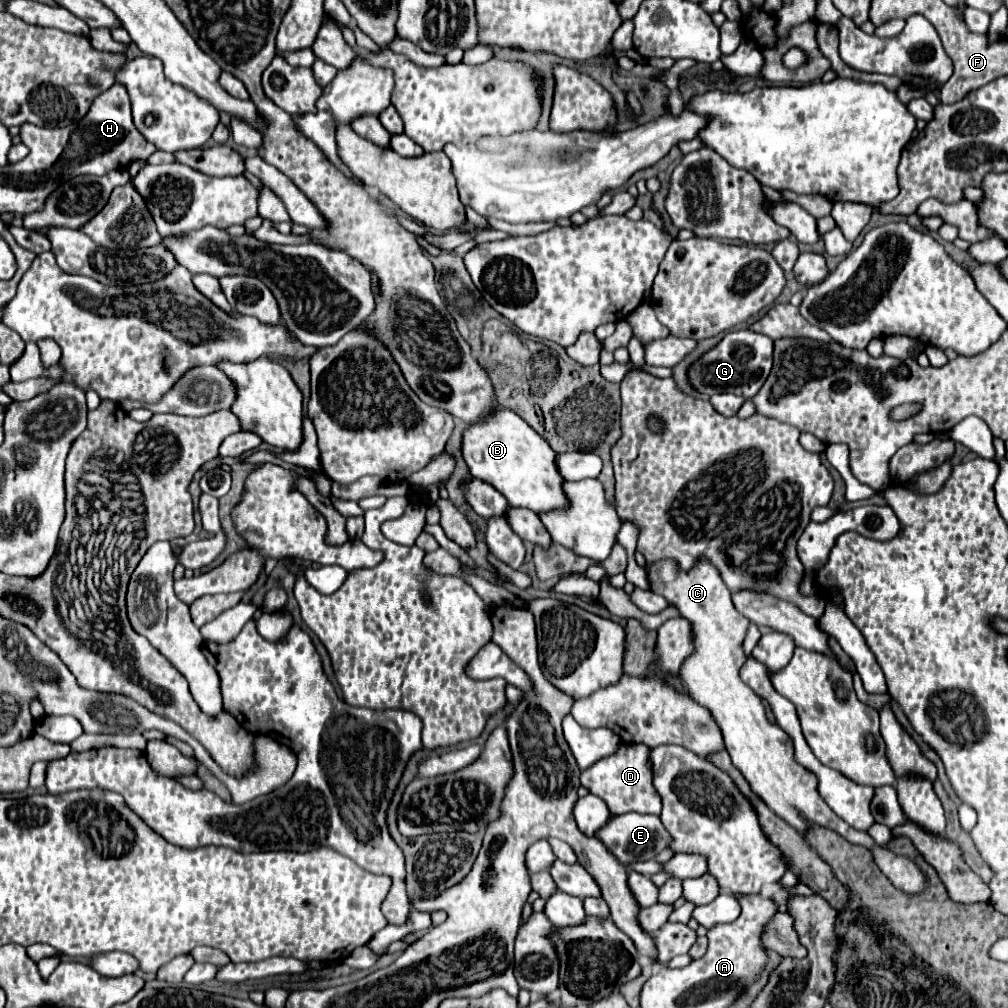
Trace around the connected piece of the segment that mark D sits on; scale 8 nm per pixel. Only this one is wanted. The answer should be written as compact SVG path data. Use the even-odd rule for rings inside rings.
M628 744L620 746L620 750L608 758L598 760L590 768L586 768L580 776L582 786L590 790L590 794L600 796L610 812L626 814L626 812L640 812L640 814L660 814L662 800L660 794L654 790L652 784L652 762L650 762L650 748L644 744Z

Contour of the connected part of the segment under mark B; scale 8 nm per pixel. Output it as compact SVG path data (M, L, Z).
M496 406L486 420L472 424L464 432L462 454L472 476L500 490L510 506L528 508L536 514L568 508L564 478L556 468L556 452L516 412Z

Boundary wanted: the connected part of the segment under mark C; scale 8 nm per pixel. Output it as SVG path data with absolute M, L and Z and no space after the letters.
M704 558L698 560L692 572L680 572L672 560L662 560L648 566L648 578L652 592L662 594L672 606L680 610L684 618L692 620L696 650L684 662L680 678L688 686L690 696L698 704L706 706L716 718L724 734L726 750L732 758L732 764L748 780L752 792L758 794L772 812L792 824L792 828L796 828L802 836L804 832L808 832L808 824L818 824L838 832L848 842L866 846L872 852L878 868L902 892L920 894L924 888L928 888L928 878L916 862L892 854L892 850L876 844L868 832L854 830L824 804L822 796L818 794L816 776L800 768L800 764L796 764L796 758L792 756L792 738L776 722L770 722L766 718L762 698L740 680L738 670L748 660L742 648L742 642L748 632L748 620L740 612L736 612L732 604L732 594L724 586L720 572Z

